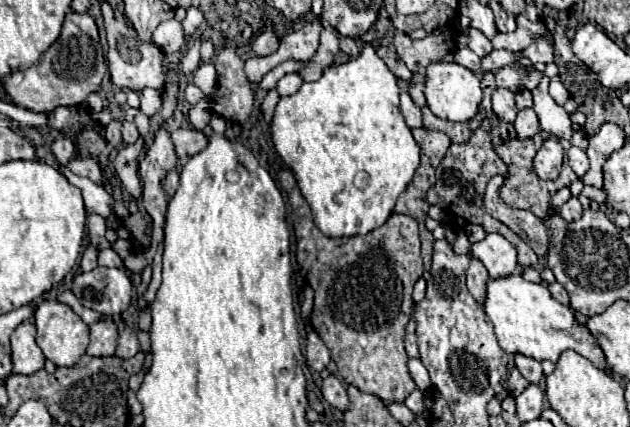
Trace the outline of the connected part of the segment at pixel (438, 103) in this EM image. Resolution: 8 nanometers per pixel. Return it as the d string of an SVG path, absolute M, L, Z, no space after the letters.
M433 63L427 67L427 75L425 75L425 97L427 97L427 105L429 109L439 117L439 119L447 119L453 123L465 123L471 121L477 111L479 111L479 103L483 99L483 91L481 91L481 79L465 69L459 63Z

